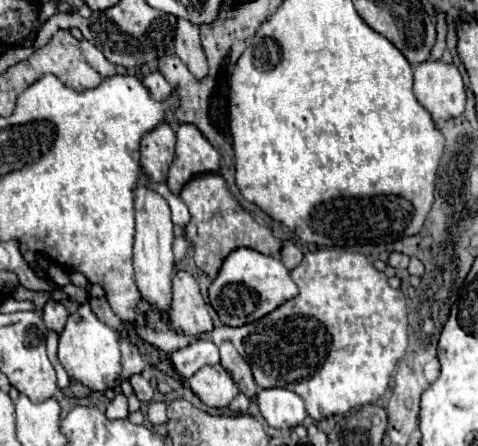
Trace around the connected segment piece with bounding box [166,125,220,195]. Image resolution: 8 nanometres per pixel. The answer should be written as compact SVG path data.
M180 125L176 137L176 157L170 165L166 185L174 195L180 195L192 177L220 171L220 153L192 125Z

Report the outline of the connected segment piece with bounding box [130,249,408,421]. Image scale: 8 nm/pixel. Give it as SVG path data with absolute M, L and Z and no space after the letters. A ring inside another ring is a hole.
M320 249L314 253L306 253L300 267L296 267L290 275L298 285L300 295L280 305L276 311L268 313L256 323L248 323L242 327L222 325L216 327L216 331L198 337L176 335L168 329L156 331L152 327L136 325L130 331L136 333L144 343L150 343L166 353L176 351L196 339L212 339L216 345L220 345L222 341L232 341L238 353L252 367L258 387L284 387L298 393L304 399L306 411L314 421L320 421L328 415L346 413L352 407L376 403L388 389L390 375L394 373L396 363L404 357L404 351L408 347L408 307L404 293L400 289L392 289L388 285L388 277L378 271L366 255L340 249Z

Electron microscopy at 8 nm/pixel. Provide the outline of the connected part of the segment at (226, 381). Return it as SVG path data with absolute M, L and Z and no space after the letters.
M222 365L202 367L190 379L184 379L184 385L208 407L228 407L230 401L238 395L238 389L232 377L224 371Z

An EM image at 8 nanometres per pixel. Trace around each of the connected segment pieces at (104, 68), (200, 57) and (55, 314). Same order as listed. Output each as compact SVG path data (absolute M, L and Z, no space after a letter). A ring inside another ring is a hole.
M82 39L82 53L86 57L86 61L102 75L102 77L114 77L116 75L116 65L110 63L90 41Z
M178 19L176 27L176 37L174 37L174 49L176 55L188 65L188 69L202 79L208 73L208 63L200 45L200 33L194 23L188 19Z
M48 301L46 307L44 307L44 323L50 331L56 331L58 335L64 331L64 325L66 325L66 319L68 319L68 311L62 303L54 303L54 301Z

